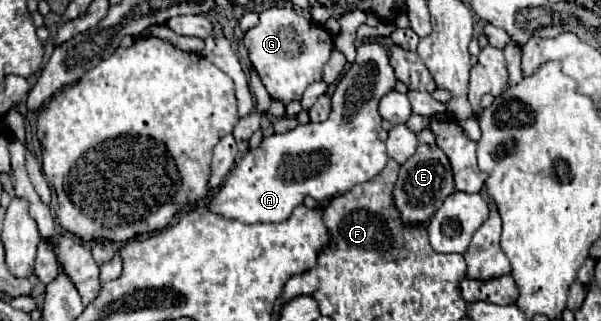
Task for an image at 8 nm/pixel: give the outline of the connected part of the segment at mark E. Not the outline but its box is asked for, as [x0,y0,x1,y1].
[393,144,455,226]

